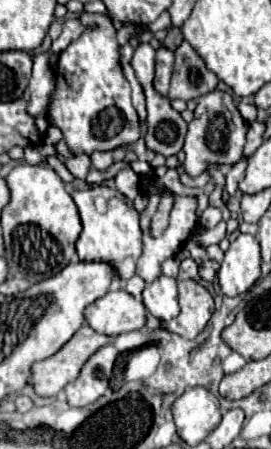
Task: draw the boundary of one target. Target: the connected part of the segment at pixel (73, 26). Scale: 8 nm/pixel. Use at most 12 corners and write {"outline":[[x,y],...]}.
{"outline":[[66,18],[50,52],[62,52],[84,32],[78,18]]}

